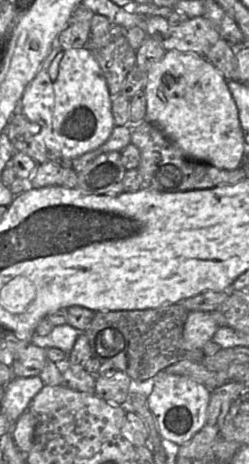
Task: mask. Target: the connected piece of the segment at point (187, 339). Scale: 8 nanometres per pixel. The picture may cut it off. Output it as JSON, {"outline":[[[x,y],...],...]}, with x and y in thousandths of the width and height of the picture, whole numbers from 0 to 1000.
{"outline":[[[755,672],[735,709],[735,735],[747,752],[811,752],[851,731],[880,707],[847,672]]]}

